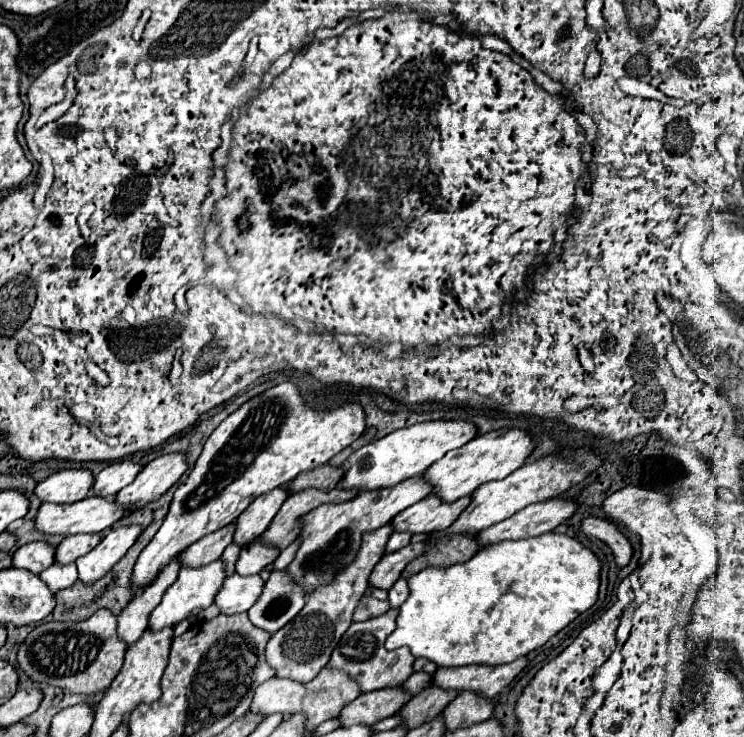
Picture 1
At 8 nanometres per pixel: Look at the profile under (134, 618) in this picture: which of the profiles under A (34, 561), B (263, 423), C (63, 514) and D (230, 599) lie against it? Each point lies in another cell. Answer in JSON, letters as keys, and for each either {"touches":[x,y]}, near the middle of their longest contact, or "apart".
{"A":"apart","B":{"touches":[157,573]},"C":"apart","D":"apart"}

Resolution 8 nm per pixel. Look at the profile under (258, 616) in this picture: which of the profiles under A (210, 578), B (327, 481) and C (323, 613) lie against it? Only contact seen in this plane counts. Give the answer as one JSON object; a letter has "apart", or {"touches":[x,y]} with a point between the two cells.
{"A":"apart","B":"apart","C":{"touches":[293,617]}}

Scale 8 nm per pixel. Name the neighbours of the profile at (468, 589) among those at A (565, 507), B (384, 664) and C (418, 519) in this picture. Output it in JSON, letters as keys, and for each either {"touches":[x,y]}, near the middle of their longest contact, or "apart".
{"A":{"touches":[517,539]},"B":{"touches":[400,646]},"C":"apart"}

